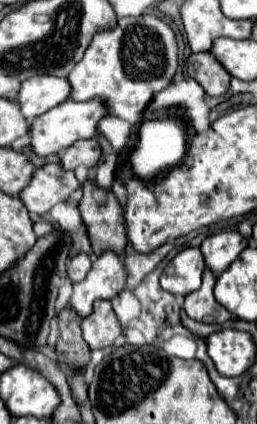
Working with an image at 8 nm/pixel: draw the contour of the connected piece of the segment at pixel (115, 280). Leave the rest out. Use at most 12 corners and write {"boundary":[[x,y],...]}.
{"boundary":[[106,250],[86,280],[74,284],[70,306],[84,318],[96,300],[126,288],[124,258]]}

